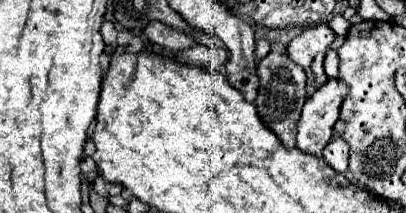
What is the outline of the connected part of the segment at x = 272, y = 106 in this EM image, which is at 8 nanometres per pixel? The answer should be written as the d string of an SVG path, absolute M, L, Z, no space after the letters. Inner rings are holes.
M270 51L260 63L258 63L258 77L260 77L260 89L258 89L258 97L254 101L258 115L262 119L262 123L276 133L276 137L282 141L282 145L286 149L294 149L296 147L296 123L300 119L300 111L302 105L306 101L306 75L302 71L302 67L298 67L294 61L288 59L286 53L278 53L278 51Z

